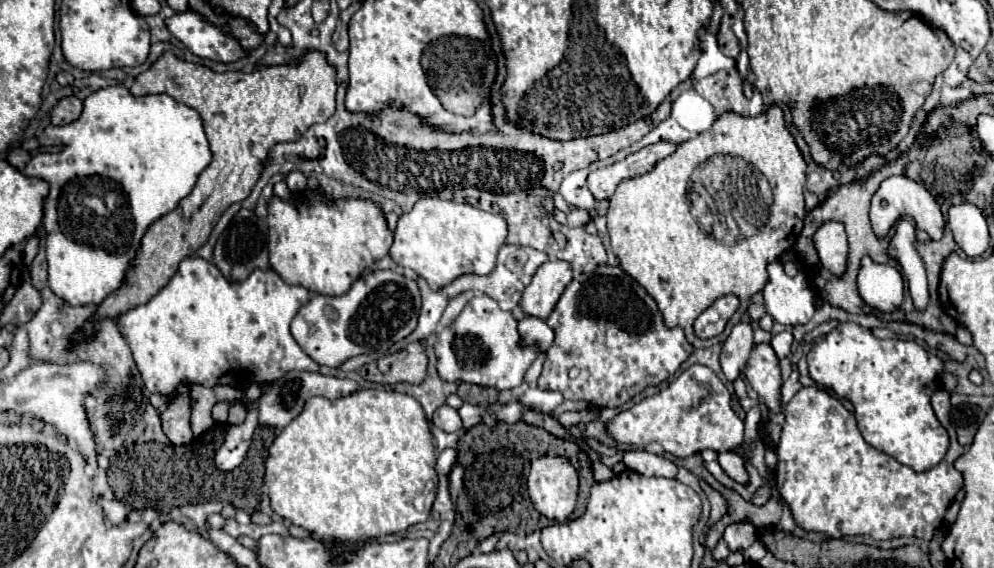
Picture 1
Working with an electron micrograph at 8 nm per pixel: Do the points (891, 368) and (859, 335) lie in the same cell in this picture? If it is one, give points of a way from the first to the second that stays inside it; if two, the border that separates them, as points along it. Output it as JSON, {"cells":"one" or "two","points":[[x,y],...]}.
{"cells":"one","points":[[869,343]]}

